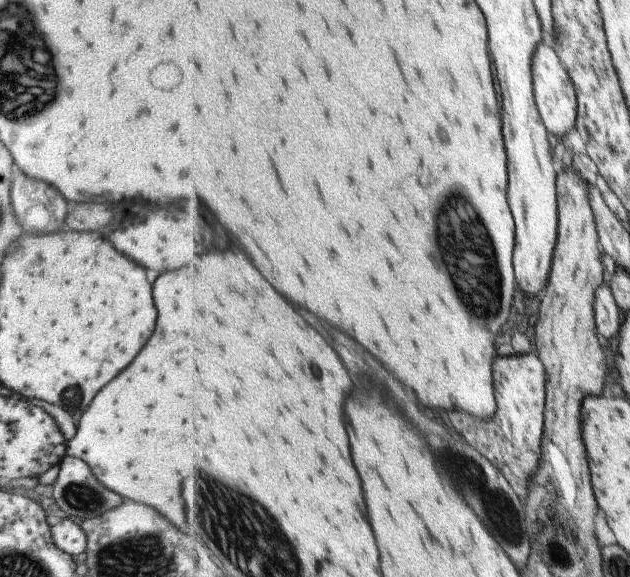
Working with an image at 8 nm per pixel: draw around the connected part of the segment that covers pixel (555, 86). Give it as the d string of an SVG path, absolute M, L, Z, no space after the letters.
M542 44L536 51L535 64L533 65L533 76L535 84L535 97L539 106L541 116L548 125L548 130L554 136L566 136L572 128L576 128L578 118L578 100L574 84L570 82L570 74L561 63L558 54L552 46Z

